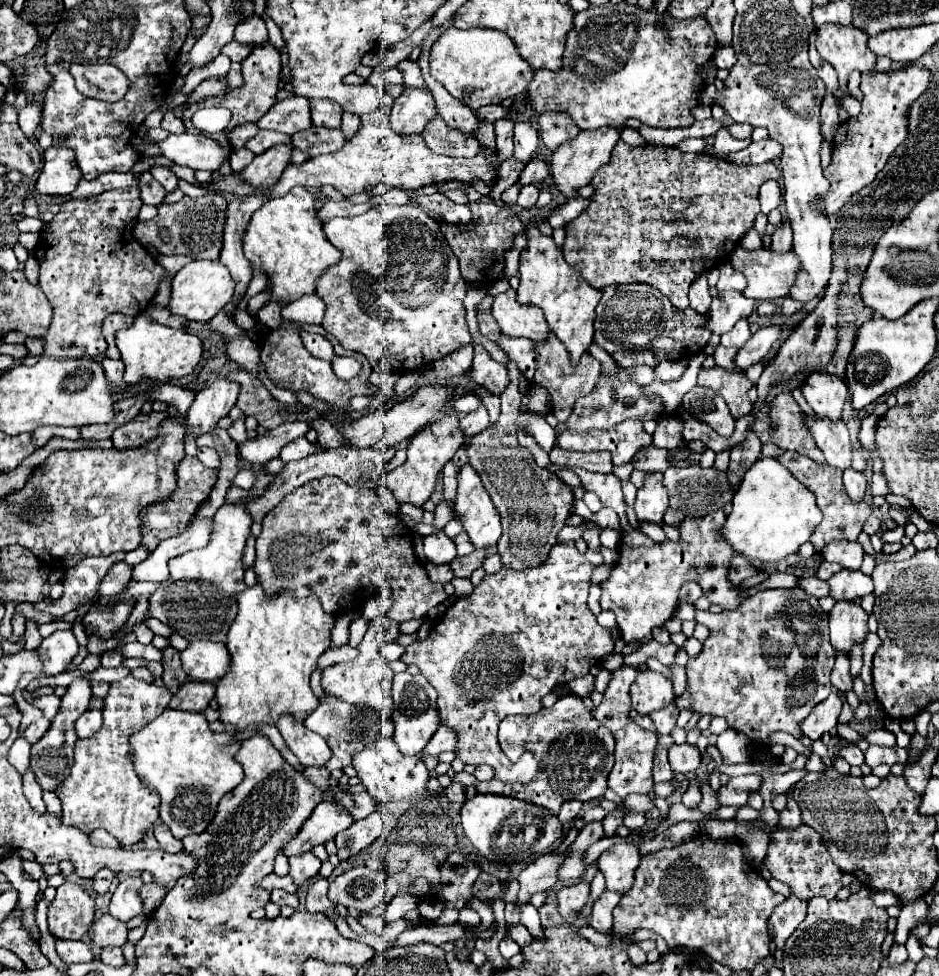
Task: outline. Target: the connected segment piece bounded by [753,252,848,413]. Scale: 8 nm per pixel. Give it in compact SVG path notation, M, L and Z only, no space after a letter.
M836 252L836 255L833 253L831 279L829 279L829 287L827 287L827 291L825 291L825 297L823 297L821 303L815 307L815 311L809 313L809 315L799 323L799 327L791 333L791 337L783 343L783 347L779 349L779 355L775 357L775 361L773 361L769 367L765 367L761 379L759 379L759 383L757 383L759 403L755 405L753 413L761 407L761 401L767 397L771 383L773 383L777 377L781 377L779 373L793 375L793 373L799 371L799 369L817 371L817 369L823 369L825 365L829 365L831 353L833 353L833 349L835 349L835 339L837 339L837 331L835 331L835 327L837 327L837 305L835 305L835 301L837 301L837 295L839 295L839 289L841 289L845 277L847 277L848 264L845 258L847 257L846 255L847 252Z

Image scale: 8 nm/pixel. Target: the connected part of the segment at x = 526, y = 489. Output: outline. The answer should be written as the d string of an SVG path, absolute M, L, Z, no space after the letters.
M509 363L509 387L501 393L501 417L495 425L487 427L479 435L469 437L467 457L471 467L479 473L485 489L489 491L503 523L503 535L497 543L503 565L519 561L515 553L523 553L523 545L555 545L559 533L559 517L569 517L573 509L573 489L563 483L555 473L541 469L533 455L517 443L515 417L521 405L519 393L519 369Z

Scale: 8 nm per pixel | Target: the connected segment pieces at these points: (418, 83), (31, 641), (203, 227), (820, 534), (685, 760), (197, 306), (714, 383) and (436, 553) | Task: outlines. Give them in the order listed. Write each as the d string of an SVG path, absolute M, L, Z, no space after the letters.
M403 59L403 61L397 63L397 69L405 77L405 83L403 85L409 85L409 87L425 87L425 81L421 77L421 69L419 69L419 65L415 61Z
M33 619L26 621L25 649L35 649L41 643L41 635L37 631L37 624Z
M207 193L199 199L183 197L177 203L161 203L157 215L151 221L139 221L133 229L135 239L145 247L153 245L161 255L191 255L193 259L217 259L223 239L223 219L227 201L215 193Z
M785 451L783 455L777 457L777 461L781 461L781 465L785 465L817 499L817 505L823 513L823 521L821 525L815 527L815 533L811 535L811 543L815 547L815 555L819 555L823 551L823 545L827 545L829 541L835 539L847 539L847 541L855 541L861 533L861 527L865 523L865 519L871 515L871 507L865 501L851 501L851 497L847 497L847 491L843 489L843 481L841 481L841 471L829 465L819 465L813 459L793 453L793 451Z
M675 743L669 747L669 763L671 763L671 769L679 773L695 771L701 765L701 751L697 745L689 745L689 743L677 745Z
M191 261L173 277L169 309L193 321L211 321L229 301L235 299L235 281L221 261Z
M715 367L709 371L701 368L697 383L707 385L715 393L719 393L727 401L735 419L747 415L753 409L753 403L747 397L747 391L753 387L753 383L747 379L745 373L729 373L721 367Z
M439 531L435 535L429 535L429 537L423 537L423 545L425 545L427 559L435 565L451 563L457 557L453 539L449 539L443 531Z

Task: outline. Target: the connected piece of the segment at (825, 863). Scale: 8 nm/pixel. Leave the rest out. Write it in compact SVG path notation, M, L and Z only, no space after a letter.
M801 823L795 829L787 827L777 827L771 833L769 841L769 851L765 857L765 867L769 869L771 877L789 885L791 893L803 901L809 901L813 897L825 897L825 899L835 899L839 889L843 887L841 883L841 869L833 863L829 847L825 845L823 837L809 825Z

